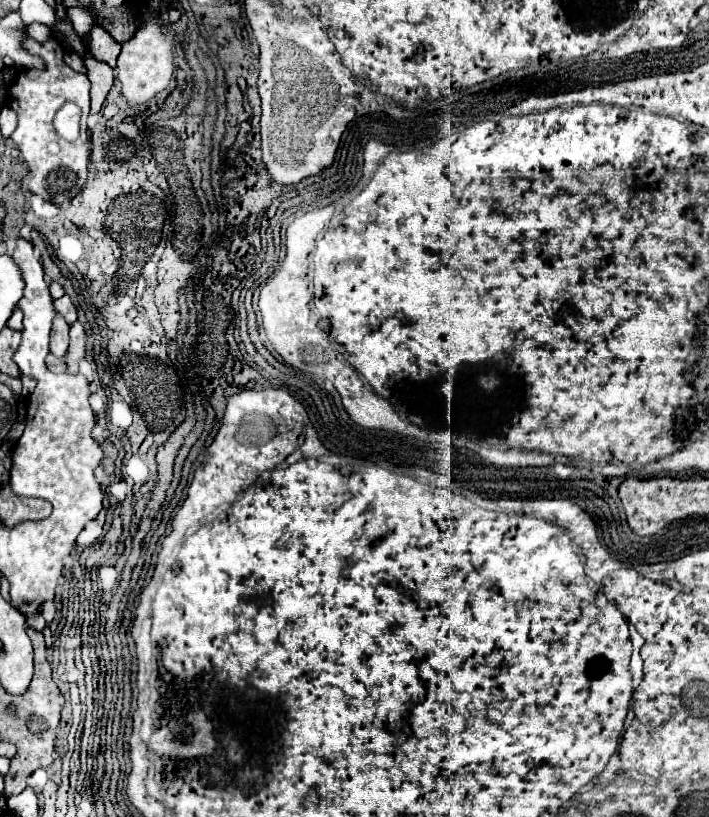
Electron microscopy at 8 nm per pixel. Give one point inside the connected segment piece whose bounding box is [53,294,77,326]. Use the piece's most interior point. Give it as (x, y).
(63, 305)

